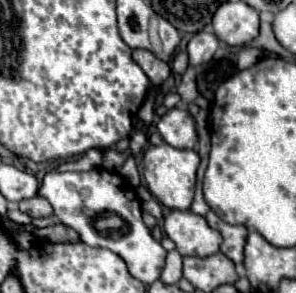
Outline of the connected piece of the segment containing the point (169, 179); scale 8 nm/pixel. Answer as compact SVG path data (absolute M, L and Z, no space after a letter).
M168 144L150 146L144 152L144 178L150 192L170 210L190 210L194 200L194 184L196 184L196 168L200 158L194 150L178 150Z

